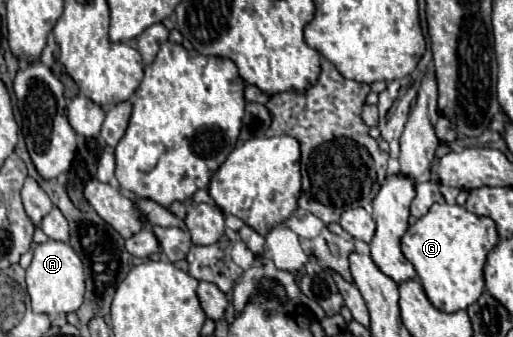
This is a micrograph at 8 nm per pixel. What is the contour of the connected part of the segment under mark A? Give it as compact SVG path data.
M48 240L38 244L32 252L32 262L26 268L26 288L32 300L34 312L44 312L48 316L76 312L84 298L84 266L72 246L58 240Z

